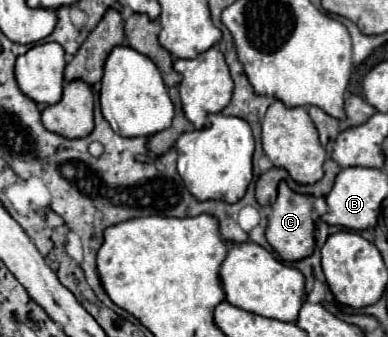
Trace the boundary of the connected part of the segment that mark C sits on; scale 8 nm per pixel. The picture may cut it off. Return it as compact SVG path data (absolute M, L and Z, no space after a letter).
M281 181L277 201L263 207L268 220L267 233L265 233L267 241L277 251L277 255L283 261L287 261L287 263L305 259L315 249L315 237L313 237L315 221L313 221L313 215L311 215L313 213L313 201L315 201L315 197L311 197L311 195L299 195L299 193L291 191L285 181Z

